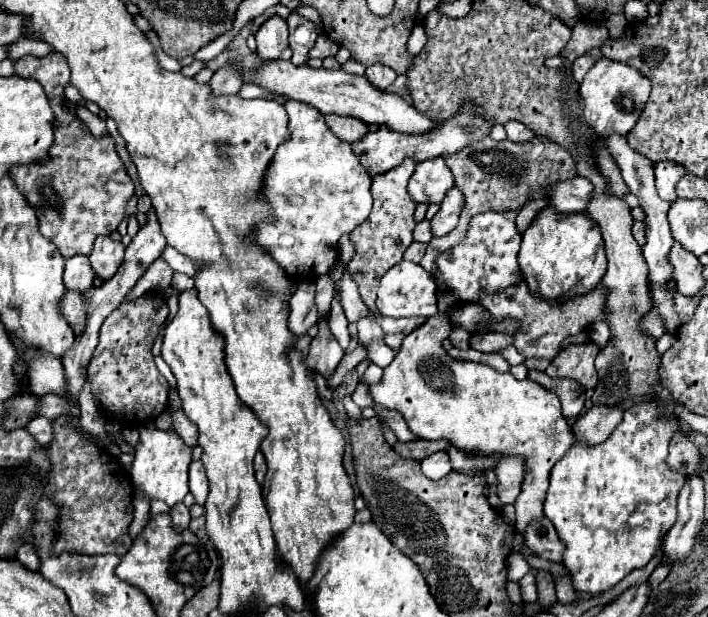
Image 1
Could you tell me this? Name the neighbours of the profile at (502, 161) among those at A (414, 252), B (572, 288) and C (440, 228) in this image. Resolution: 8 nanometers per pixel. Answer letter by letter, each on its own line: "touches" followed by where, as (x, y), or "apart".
A: touches (424, 253)
B: touches (534, 217)
C: touches (459, 214)

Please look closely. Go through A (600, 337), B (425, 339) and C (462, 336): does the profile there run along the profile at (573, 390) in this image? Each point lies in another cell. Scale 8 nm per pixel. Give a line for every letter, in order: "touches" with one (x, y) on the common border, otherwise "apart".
A: apart
B: touches (549, 391)
C: apart

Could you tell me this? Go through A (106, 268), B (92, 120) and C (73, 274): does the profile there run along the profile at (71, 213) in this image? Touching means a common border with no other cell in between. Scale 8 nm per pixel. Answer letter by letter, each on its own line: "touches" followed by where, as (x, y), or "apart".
A: touches (94, 241)
B: touches (95, 137)
C: touches (76, 255)

